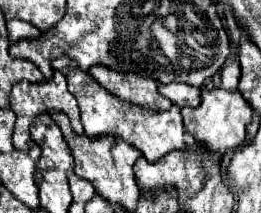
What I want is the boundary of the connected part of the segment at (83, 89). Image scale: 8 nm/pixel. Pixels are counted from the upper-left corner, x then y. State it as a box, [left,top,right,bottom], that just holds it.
[51,58,187,162]

